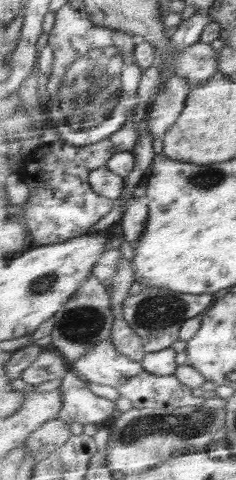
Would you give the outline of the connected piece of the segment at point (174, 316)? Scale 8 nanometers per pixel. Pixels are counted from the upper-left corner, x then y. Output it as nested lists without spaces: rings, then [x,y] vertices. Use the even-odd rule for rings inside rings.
[[[143,287],[138,296],[130,296],[123,302],[124,317],[130,326],[146,342],[146,352],[161,352],[180,341],[180,330],[190,318],[204,315],[212,306],[214,294],[180,294],[174,290]]]

